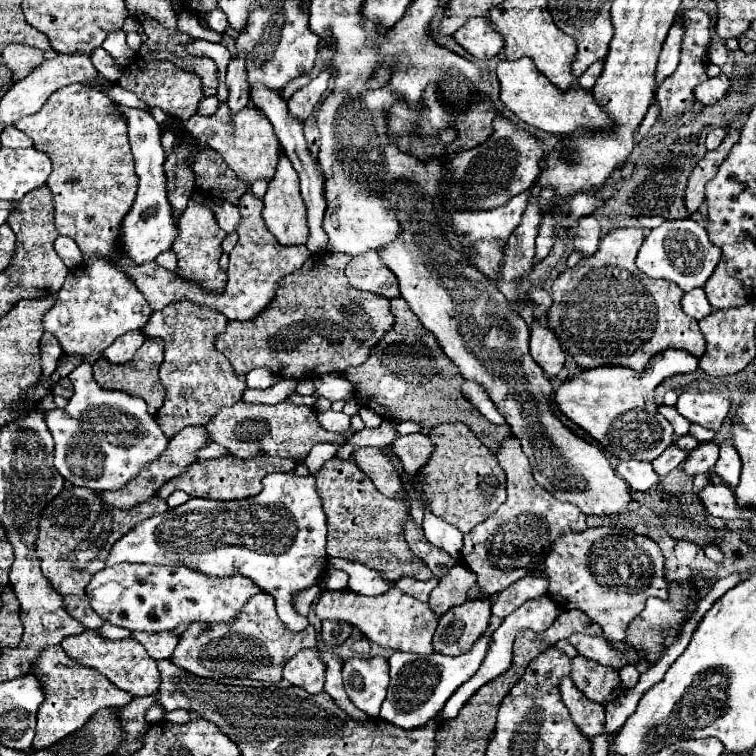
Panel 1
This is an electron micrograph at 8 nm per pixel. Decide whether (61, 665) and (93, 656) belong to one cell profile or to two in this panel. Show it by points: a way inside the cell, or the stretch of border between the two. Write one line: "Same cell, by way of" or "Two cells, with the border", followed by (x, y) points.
Two cells, with the border (61, 644), (64, 647), (65, 653), (71, 659), (74, 659), (81, 665), (96, 669), (101, 675), (109, 679), (113, 685), (130, 693), (134, 698)

